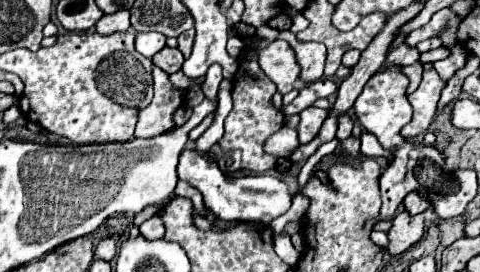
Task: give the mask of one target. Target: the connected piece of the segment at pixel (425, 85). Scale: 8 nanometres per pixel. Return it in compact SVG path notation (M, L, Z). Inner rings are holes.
M423 70L419 88L413 94L409 94L409 102L413 106L413 118L401 132L405 138L417 136L429 128L429 124L433 122L443 86L445 86L445 82L441 80L441 76L435 70Z

